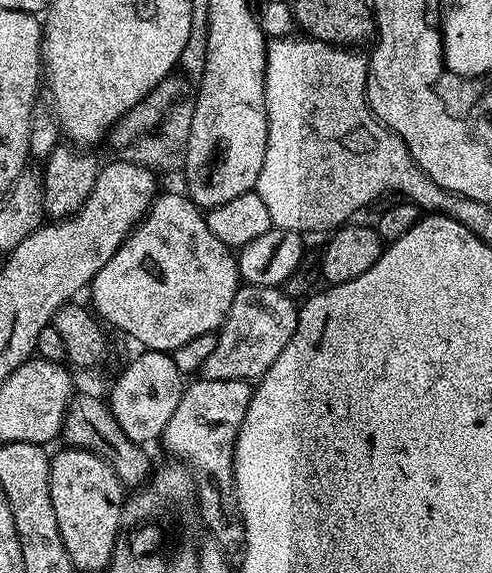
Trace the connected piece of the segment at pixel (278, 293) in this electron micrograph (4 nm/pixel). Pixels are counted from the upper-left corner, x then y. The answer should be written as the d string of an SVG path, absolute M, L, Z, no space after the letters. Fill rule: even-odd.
M241 285L230 312L216 334L216 347L198 371L206 380L258 380L290 344L298 324L298 306L283 289L274 286Z

